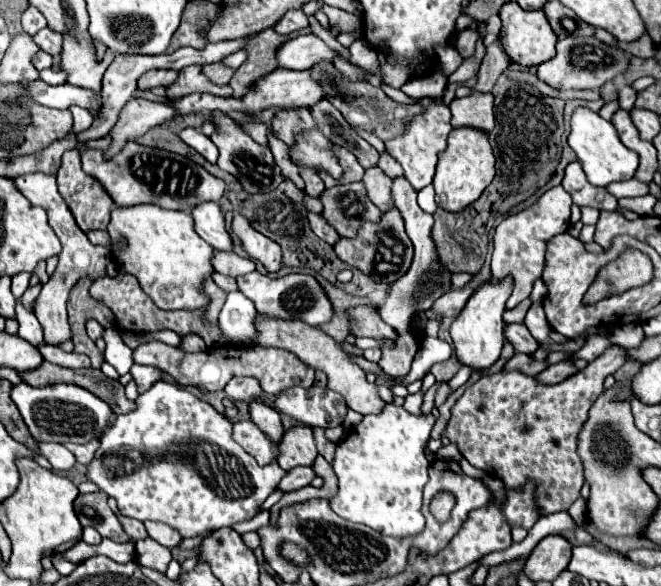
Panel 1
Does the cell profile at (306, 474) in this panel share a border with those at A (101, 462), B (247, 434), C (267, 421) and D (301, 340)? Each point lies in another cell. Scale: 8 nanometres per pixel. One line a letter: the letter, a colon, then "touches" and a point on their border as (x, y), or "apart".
A: touches (281, 480)
B: apart
C: apart
D: apart

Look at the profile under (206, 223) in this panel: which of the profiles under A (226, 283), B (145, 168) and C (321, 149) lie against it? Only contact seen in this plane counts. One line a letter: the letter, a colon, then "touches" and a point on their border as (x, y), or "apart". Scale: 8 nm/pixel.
A: apart
B: touches (203, 203)
C: apart

